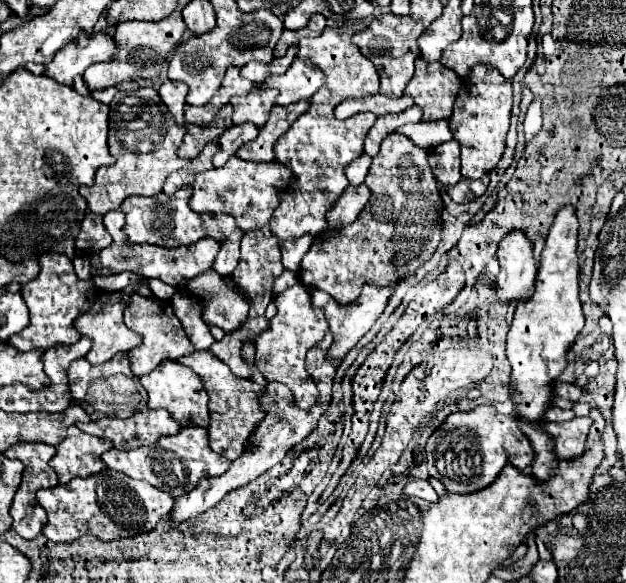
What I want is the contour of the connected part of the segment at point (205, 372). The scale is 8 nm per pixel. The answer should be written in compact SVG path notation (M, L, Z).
M197 350L189 356L179 358L179 362L183 366L189 366L193 372L197 372L209 392L209 442L213 446L213 452L225 456L227 460L239 458L249 448L251 434L265 418L265 410L258 403L258 396L265 392L265 386L237 378L231 372L231 368L225 362L221 362L217 356L213 356L209 350Z

